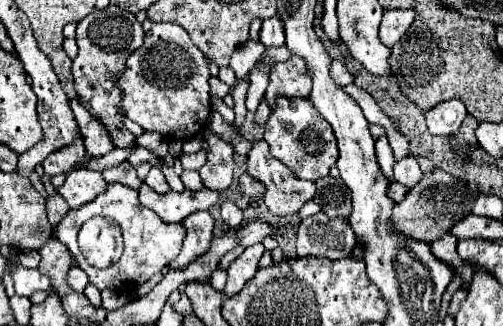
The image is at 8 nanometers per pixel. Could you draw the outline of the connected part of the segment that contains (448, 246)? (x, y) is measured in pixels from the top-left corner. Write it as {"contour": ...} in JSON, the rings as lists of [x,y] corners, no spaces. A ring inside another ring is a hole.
{"contour":[[[444,235],[442,239],[438,239],[438,243],[432,243],[430,249],[432,249],[432,253],[434,253],[438,259],[450,263],[450,265],[456,269],[456,273],[462,275],[464,283],[470,283],[474,269],[462,265],[462,259],[458,257],[458,251],[456,251],[456,243],[458,243],[458,239],[456,239],[454,235]]]}

